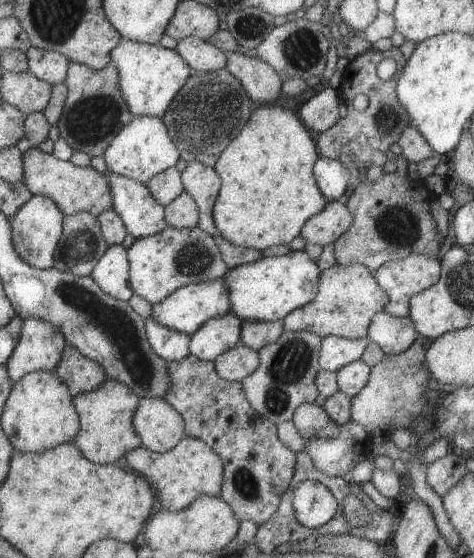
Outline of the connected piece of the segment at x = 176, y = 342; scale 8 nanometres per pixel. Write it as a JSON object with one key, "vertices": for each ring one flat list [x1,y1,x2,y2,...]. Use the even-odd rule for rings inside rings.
{"vertices":[[151,316,145,319,143,333,152,351,166,362,177,362,189,354,189,335,161,326]]}

